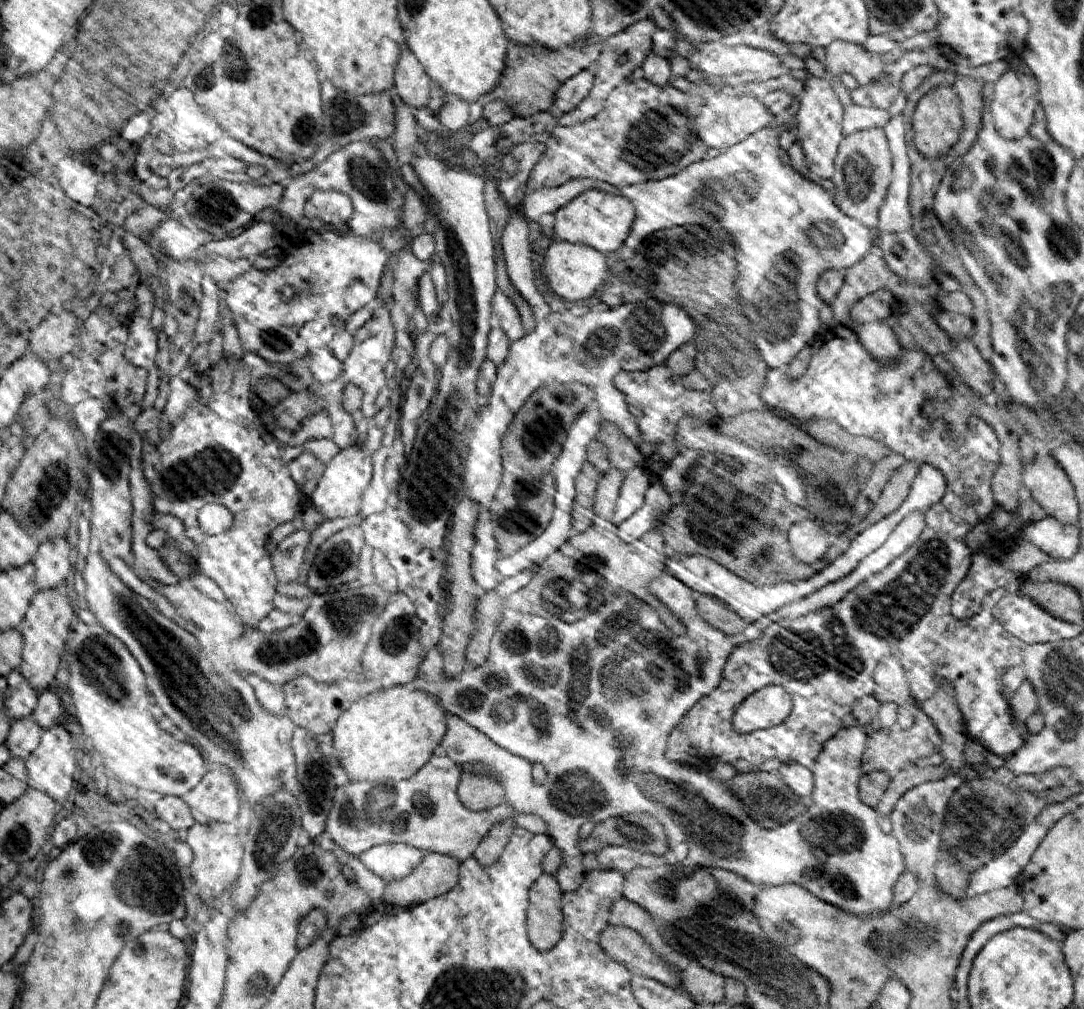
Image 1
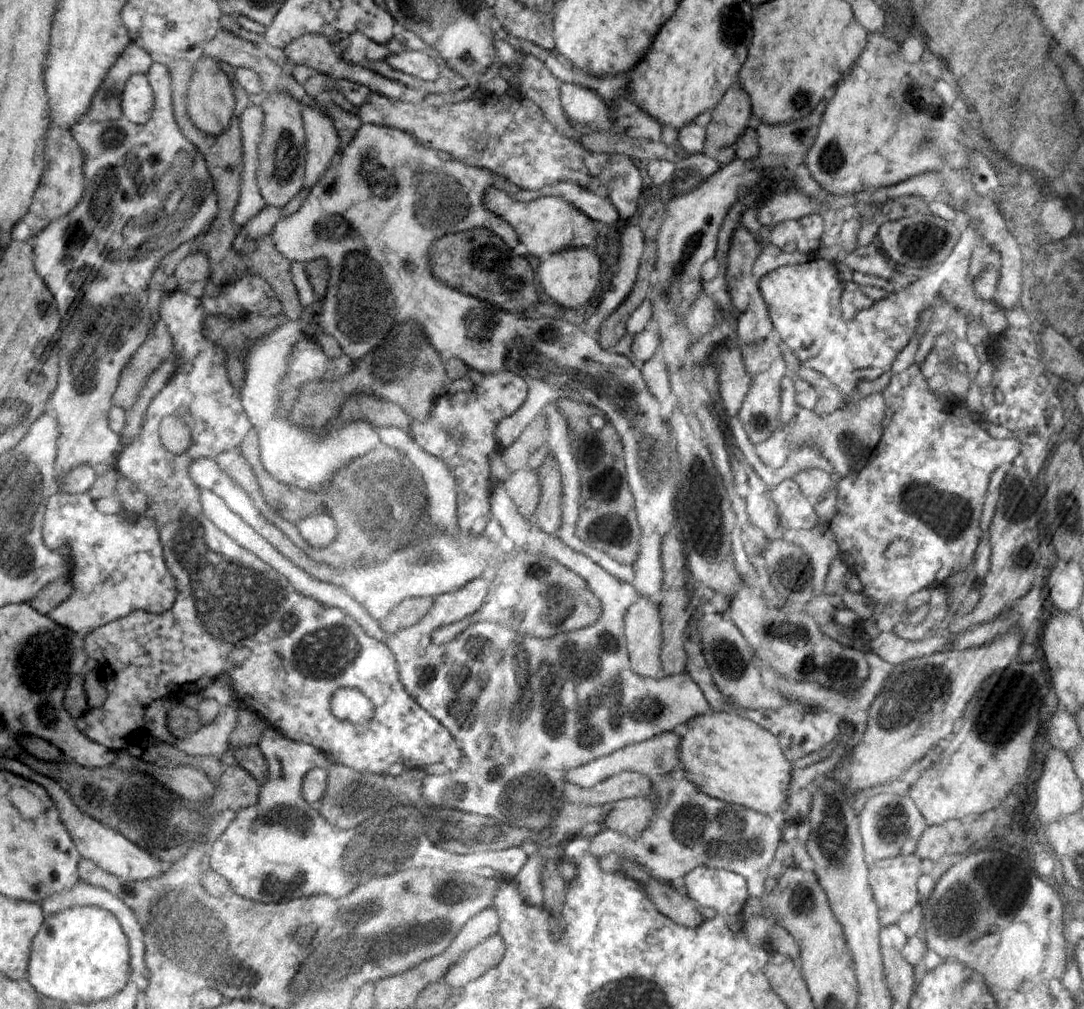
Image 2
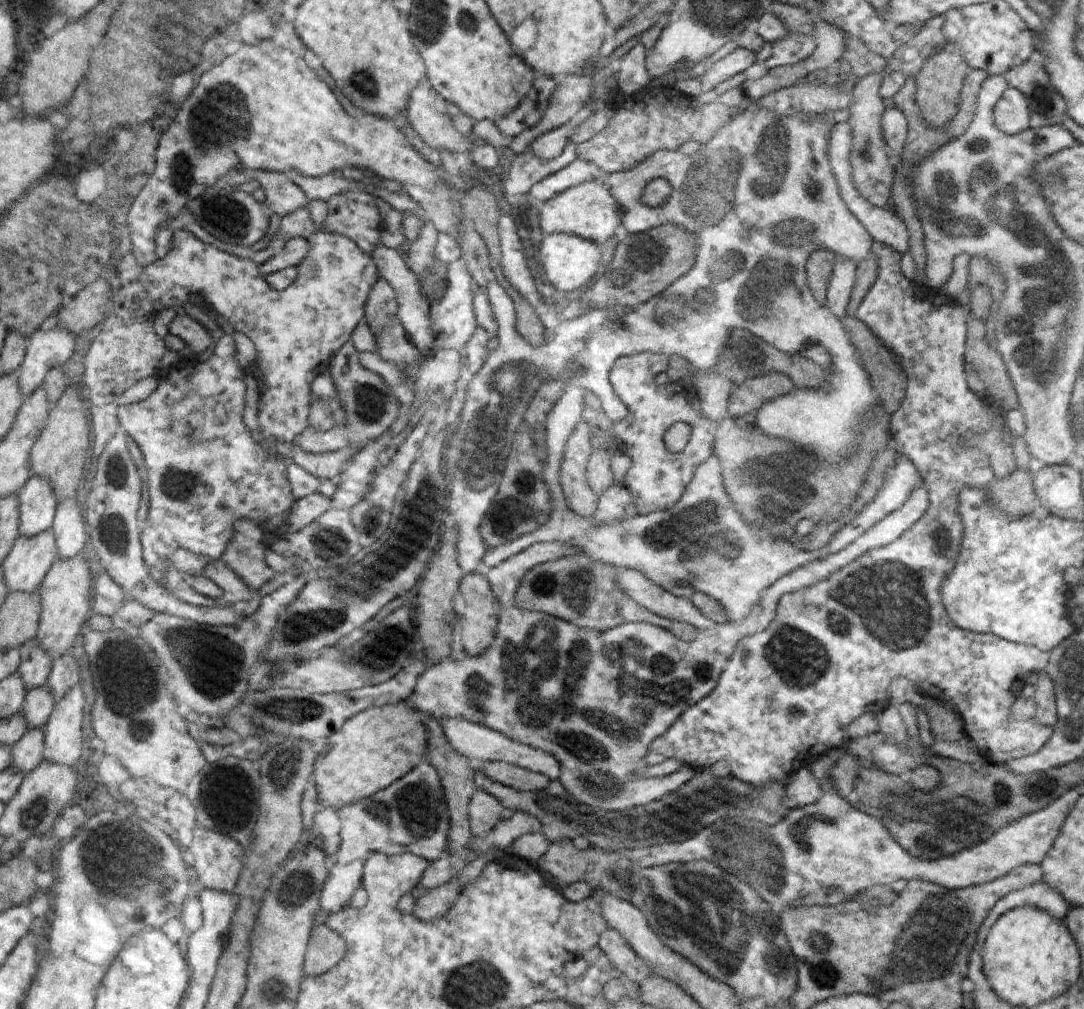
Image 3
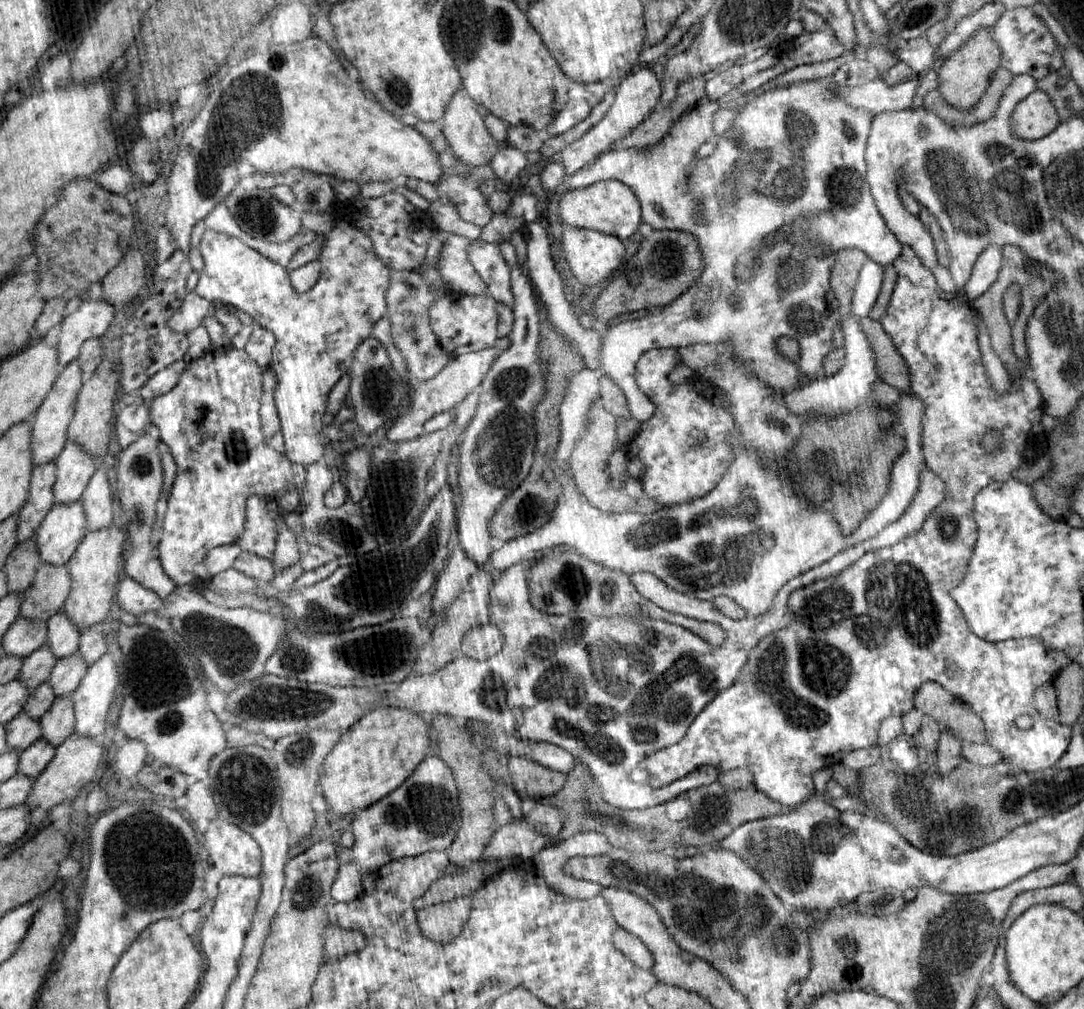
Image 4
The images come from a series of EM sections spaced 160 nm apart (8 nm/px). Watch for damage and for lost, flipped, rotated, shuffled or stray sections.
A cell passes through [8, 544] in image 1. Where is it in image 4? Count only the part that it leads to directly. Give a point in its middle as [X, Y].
[74, 468]

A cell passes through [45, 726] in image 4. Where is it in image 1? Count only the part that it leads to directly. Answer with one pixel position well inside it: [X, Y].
[9, 784]

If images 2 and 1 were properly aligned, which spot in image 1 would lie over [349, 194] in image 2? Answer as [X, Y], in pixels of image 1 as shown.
[795, 195]

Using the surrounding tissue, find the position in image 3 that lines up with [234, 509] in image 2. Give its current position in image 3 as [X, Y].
[894, 515]

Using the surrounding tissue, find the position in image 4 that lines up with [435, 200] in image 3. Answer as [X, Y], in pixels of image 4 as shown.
[461, 197]

